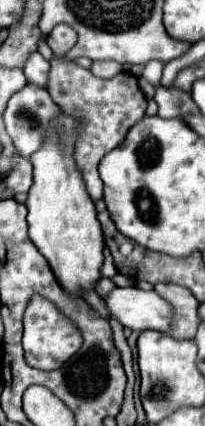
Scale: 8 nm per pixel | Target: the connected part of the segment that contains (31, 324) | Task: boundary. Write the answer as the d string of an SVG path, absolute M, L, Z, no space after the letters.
M32 296L24 312L24 352L26 362L34 368L60 368L82 346L82 334L76 324L64 316L48 298Z

